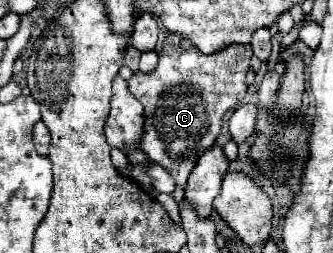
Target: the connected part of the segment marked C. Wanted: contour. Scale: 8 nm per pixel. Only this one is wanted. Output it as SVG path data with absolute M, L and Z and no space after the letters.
M170 34L160 52L158 68L152 74L134 72L128 80L130 92L146 104L146 128L140 150L166 168L178 188L186 186L198 156L216 142L222 116L246 96L250 58L252 48L248 44L230 44L214 54L202 54L188 38Z

